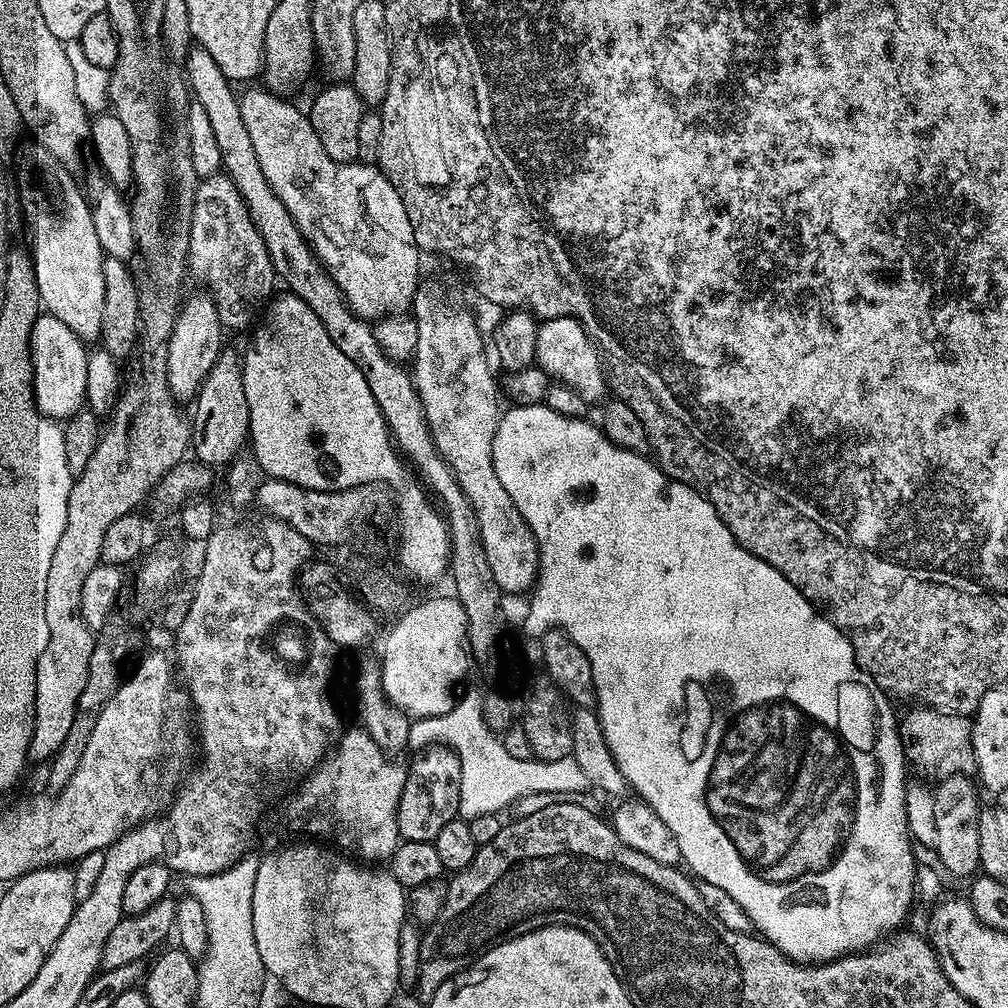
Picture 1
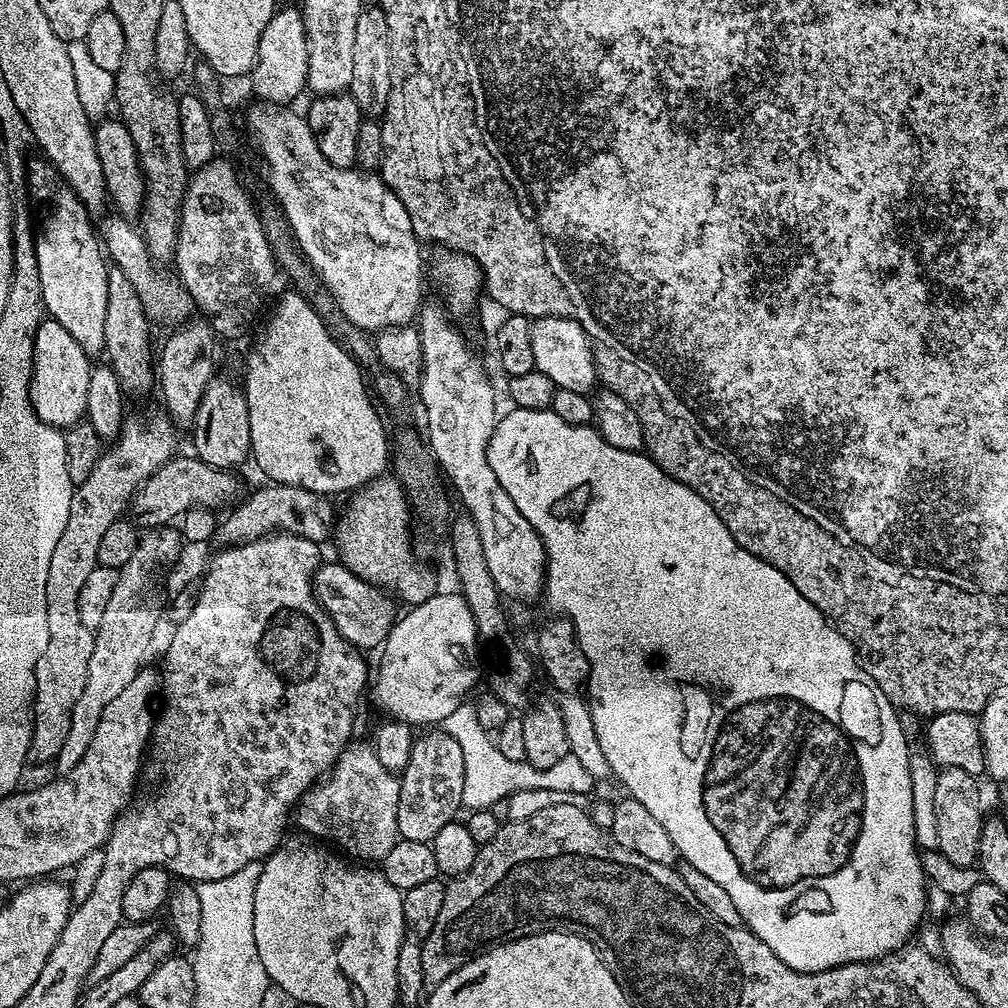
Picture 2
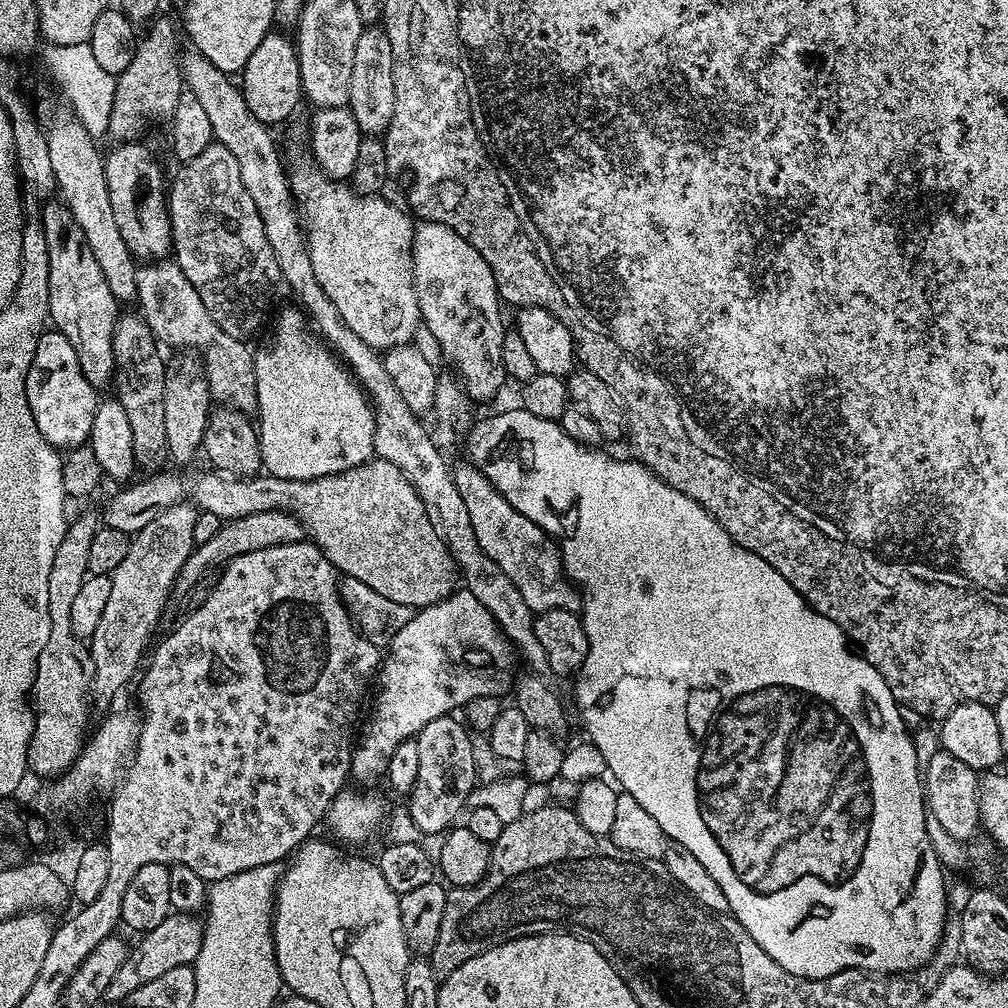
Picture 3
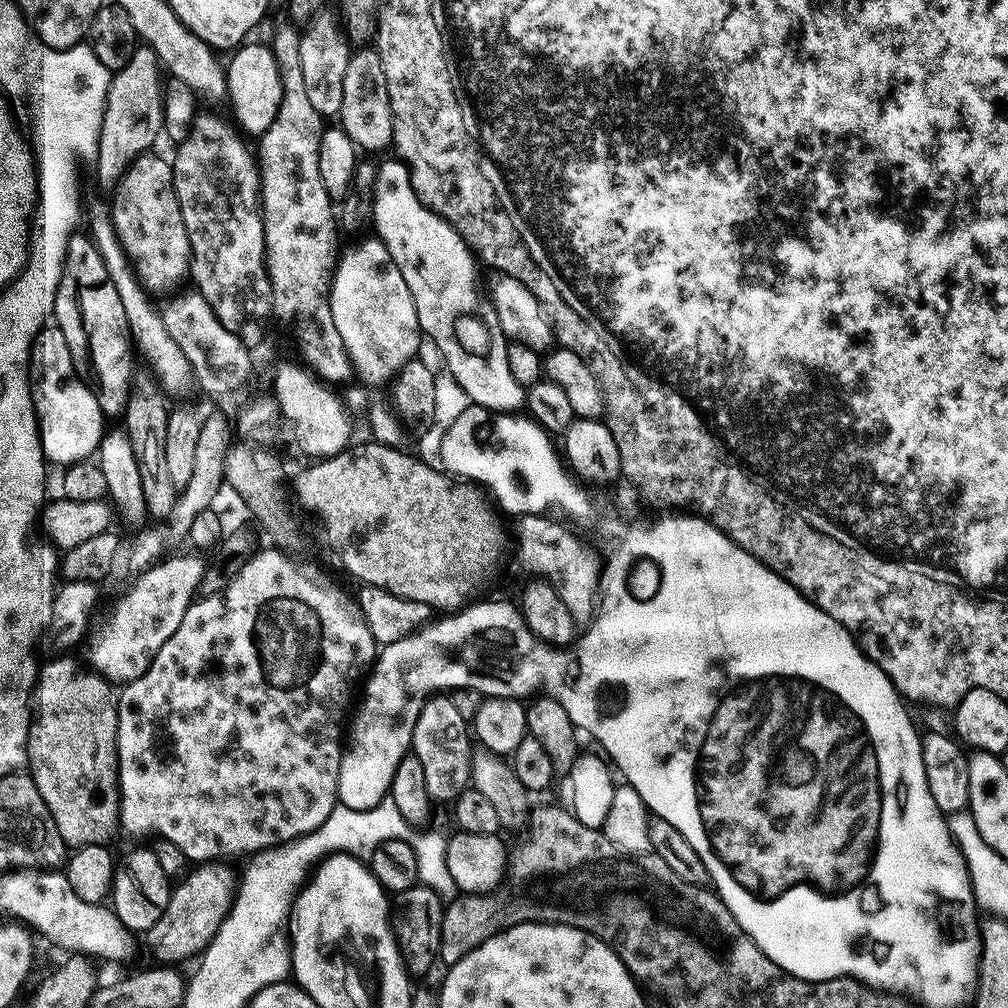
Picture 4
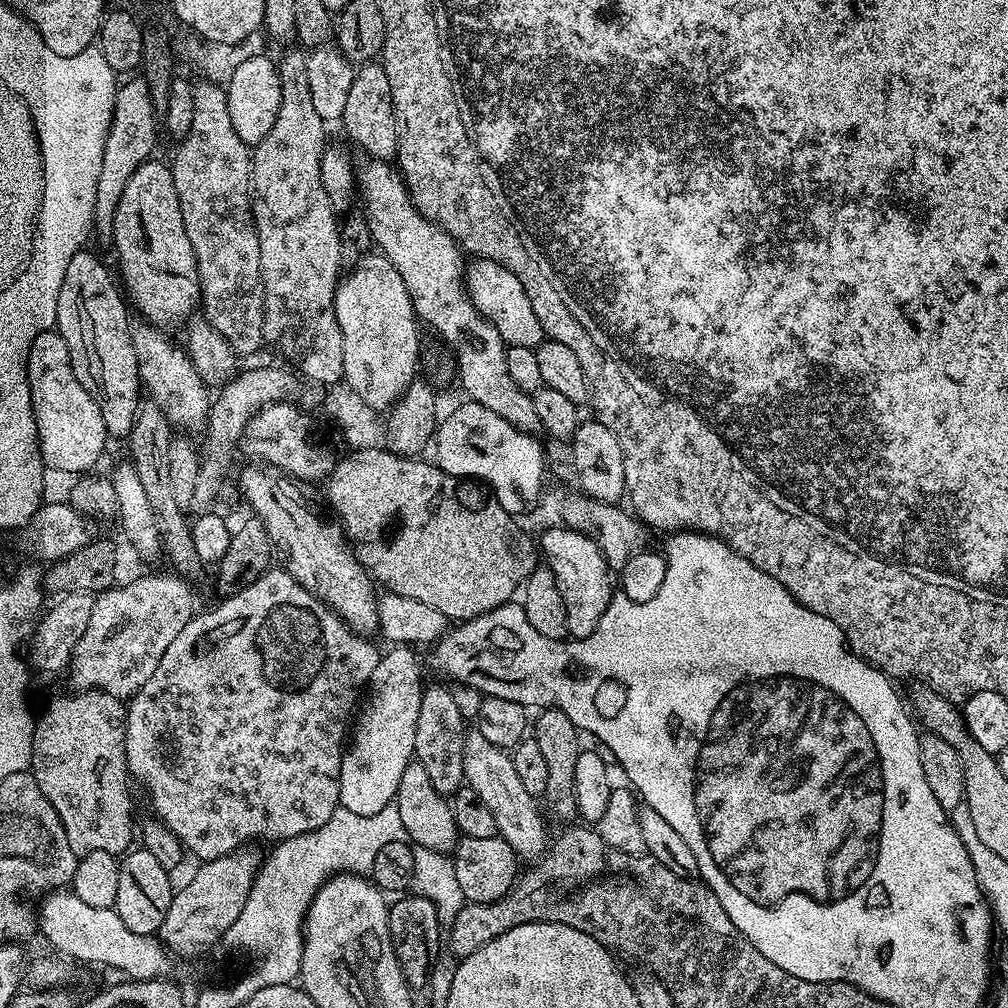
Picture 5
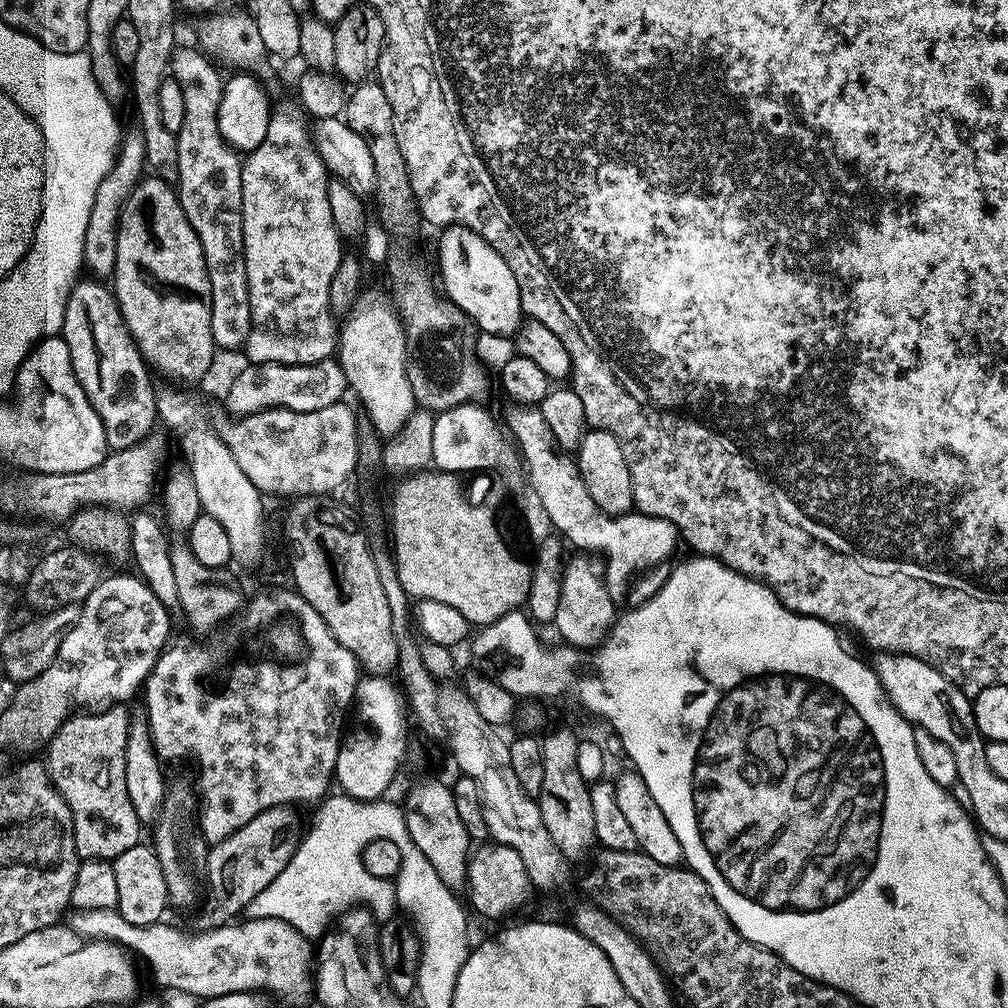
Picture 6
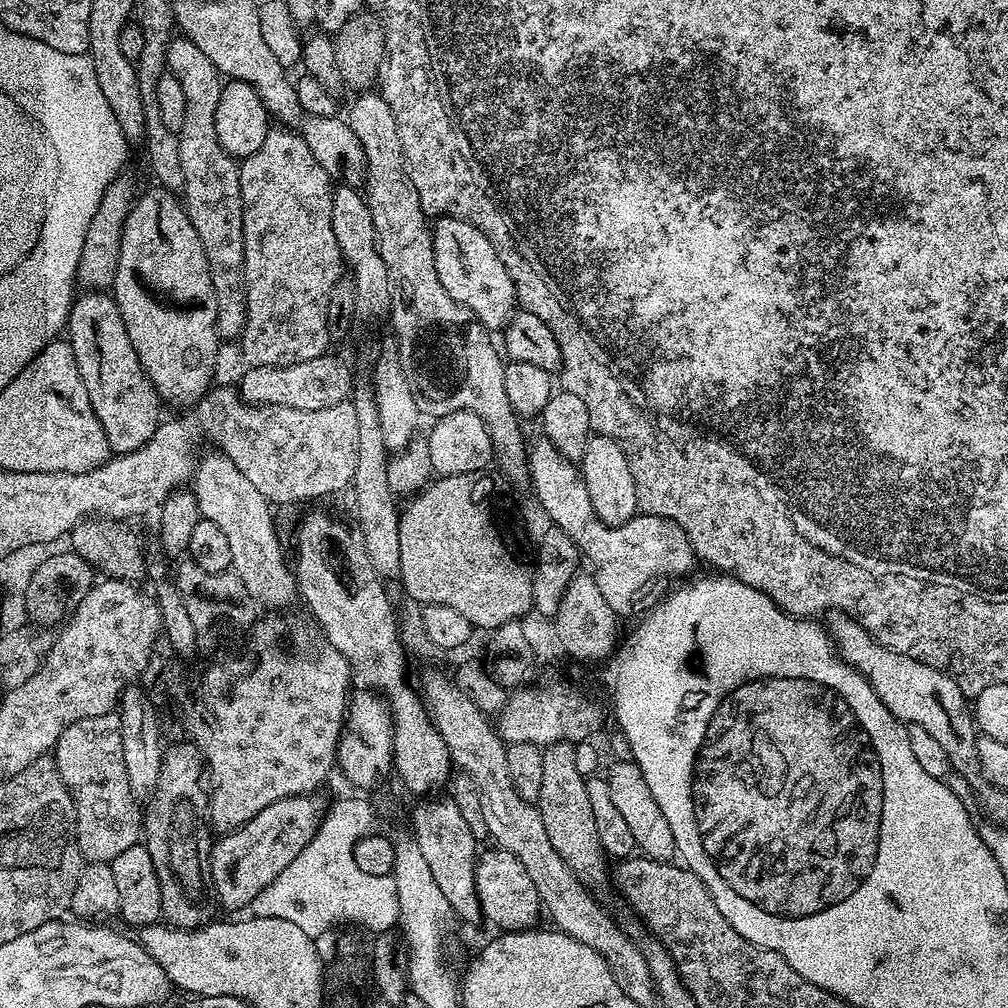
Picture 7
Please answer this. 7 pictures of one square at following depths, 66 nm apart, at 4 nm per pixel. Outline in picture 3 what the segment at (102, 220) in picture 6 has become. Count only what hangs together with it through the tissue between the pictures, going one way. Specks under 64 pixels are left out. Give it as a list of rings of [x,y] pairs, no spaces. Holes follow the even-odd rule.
[[[164,14],[157,15],[151,21],[148,33],[139,37],[134,62],[122,70],[122,74],[116,77],[116,89],[114,90],[114,110],[110,110],[110,126],[107,135],[113,136],[116,142],[136,142],[148,128],[148,120],[171,121],[174,114],[174,106],[178,106],[178,98],[186,91],[184,75],[180,73],[181,57],[176,56],[176,44],[172,39],[176,36],[176,28],[164,17]]]

